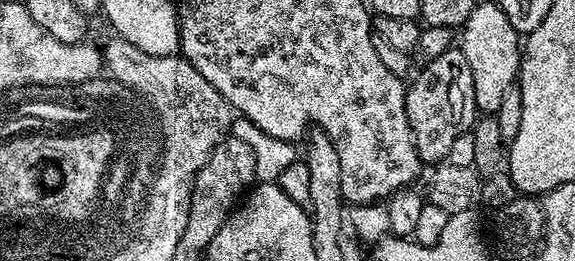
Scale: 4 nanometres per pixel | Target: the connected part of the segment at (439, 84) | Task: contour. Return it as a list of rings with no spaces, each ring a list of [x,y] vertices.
[[[453,47],[442,51],[442,55],[431,58],[428,65],[407,86],[406,115],[410,119],[410,131],[414,135],[414,147],[421,162],[440,163],[450,155],[450,146],[458,135],[469,132],[478,120],[474,99],[474,75],[466,55]]]

